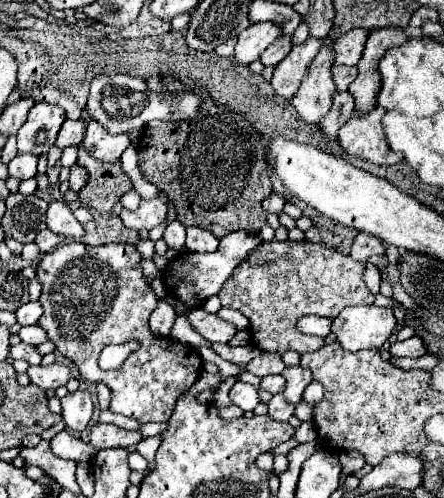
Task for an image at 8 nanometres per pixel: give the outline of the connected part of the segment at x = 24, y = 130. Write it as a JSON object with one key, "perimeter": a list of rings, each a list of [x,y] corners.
{"perimeter":[[[36,103],[28,121],[18,129],[18,151],[44,155],[54,145],[56,135],[64,123],[64,109],[50,103]]]}

